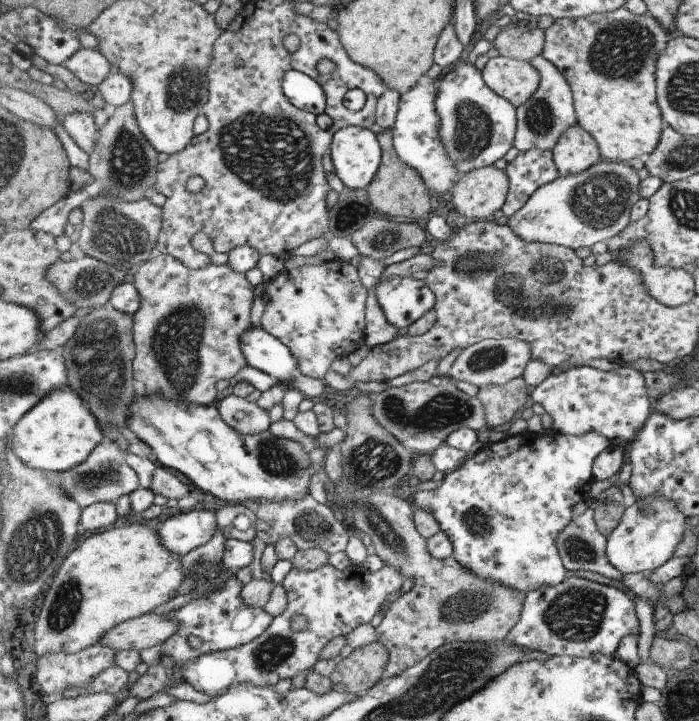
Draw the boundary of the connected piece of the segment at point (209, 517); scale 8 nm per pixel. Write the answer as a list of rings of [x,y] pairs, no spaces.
[[[203,508],[168,518],[159,528],[164,547],[179,557],[207,544],[218,527],[216,510]]]

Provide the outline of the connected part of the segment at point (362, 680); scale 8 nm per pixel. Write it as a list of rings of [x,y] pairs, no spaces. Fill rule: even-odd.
[[[379,641],[357,647],[344,659],[338,659],[331,673],[332,690],[355,695],[365,694],[384,678],[390,650]]]

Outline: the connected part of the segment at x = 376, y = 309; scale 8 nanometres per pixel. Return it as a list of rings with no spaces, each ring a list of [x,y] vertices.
[[[370,288],[367,298],[367,318],[365,318],[365,345],[372,348],[392,340],[398,328],[390,324],[384,316],[376,295],[376,288]]]

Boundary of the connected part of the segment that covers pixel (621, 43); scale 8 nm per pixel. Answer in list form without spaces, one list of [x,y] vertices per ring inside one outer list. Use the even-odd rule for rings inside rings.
[[[623,7],[613,12],[576,19],[558,19],[545,32],[546,43],[542,55],[553,62],[570,84],[578,123],[595,137],[603,158],[621,163],[655,151],[665,127],[655,78],[660,54],[669,42],[665,26],[649,13],[633,14],[627,7]]]

